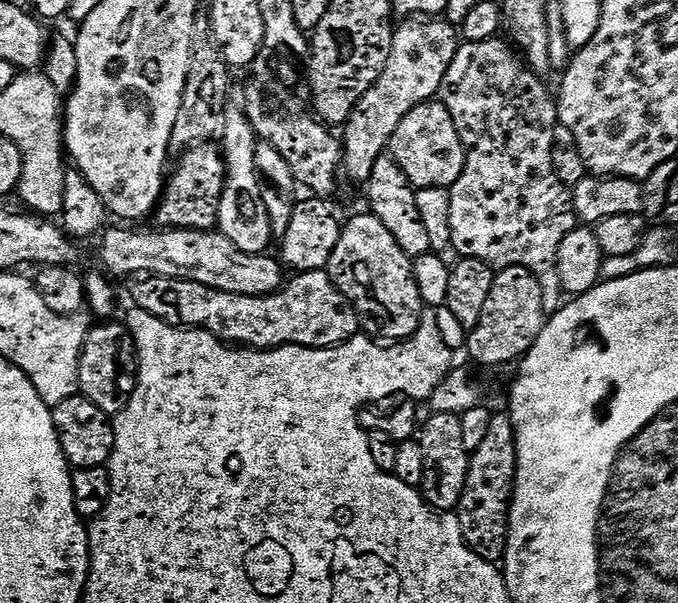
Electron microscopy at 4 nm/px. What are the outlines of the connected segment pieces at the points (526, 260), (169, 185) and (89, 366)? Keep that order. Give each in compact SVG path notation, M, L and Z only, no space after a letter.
M497 38L486 42L464 42L461 43L458 54L454 54L454 62L450 62L450 70L442 78L442 86L438 93L439 99L450 110L450 118L454 118L454 126L460 135L460 141L464 143L464 173L454 182L450 189L450 234L452 235L452 248L458 252L463 259L486 262L493 270L509 268L510 266L522 266L531 272L540 272L538 286L542 286L542 294L548 292L548 284L556 288L556 300L564 304L566 293L562 282L556 284L558 274L558 246L562 246L562 238L570 234L578 226L576 211L572 205L572 194L568 187L554 174L554 162L552 161L552 150L557 147L556 128L558 132L558 104L548 93L548 88L543 84L541 77L528 67L527 63L518 55L517 49L511 43Z
M205 142L195 145L183 153L184 156L176 164L176 169L171 169L158 203L158 216L165 229L190 228L193 230L212 230L217 227L220 199L224 194L224 178L226 169L221 149L215 143Z
M100 322L89 327L78 358L79 395L94 402L98 410L113 418L124 411L124 405L134 394L138 371L134 338L130 334L127 323L116 323Z

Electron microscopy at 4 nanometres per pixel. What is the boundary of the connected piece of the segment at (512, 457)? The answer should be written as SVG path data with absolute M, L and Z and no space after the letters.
M501 410L492 415L490 426L486 430L486 439L478 446L478 450L470 453L468 458L468 473L466 474L466 484L470 484L470 496L461 498L456 507L455 516L462 526L462 538L478 554L478 558L488 560L492 564L499 565L504 558L506 542L508 541L508 524L500 522L482 522L472 518L472 480L508 480L516 482L516 463L518 454L516 453L516 431L512 425L512 417L507 411Z

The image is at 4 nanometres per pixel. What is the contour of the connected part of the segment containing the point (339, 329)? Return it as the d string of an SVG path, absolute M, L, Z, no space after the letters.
M325 269L297 273L277 292L268 296L248 296L215 291L213 287L203 286L200 282L168 276L142 276L129 284L130 296L139 311L154 314L159 320L183 327L201 328L222 340L236 346L259 348L280 348L282 345L302 345L307 348L332 348L344 344L359 335L362 318L356 308L334 286Z

